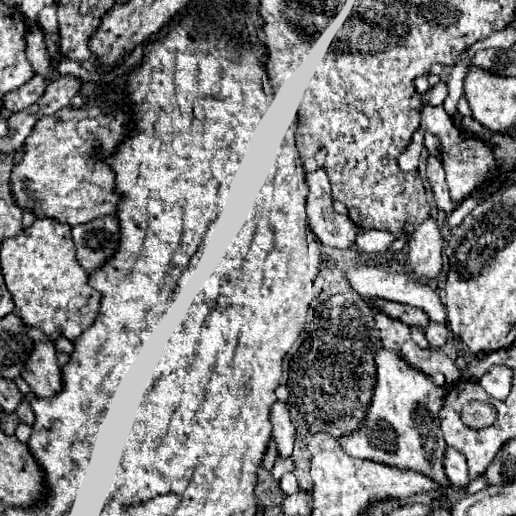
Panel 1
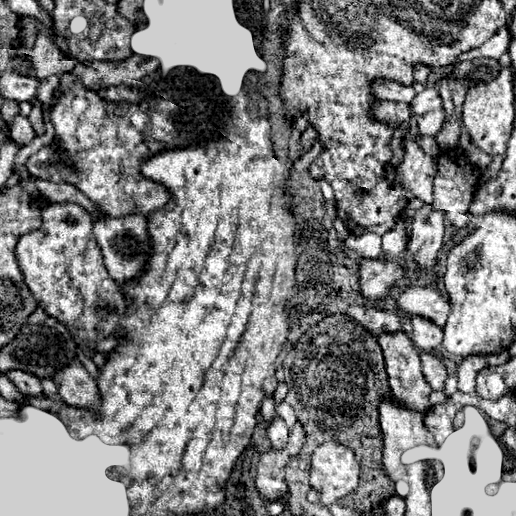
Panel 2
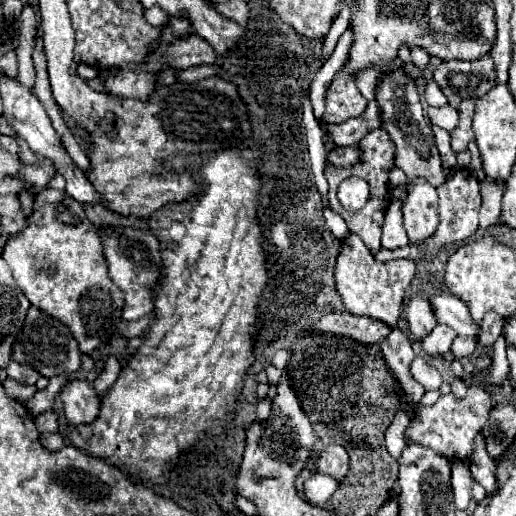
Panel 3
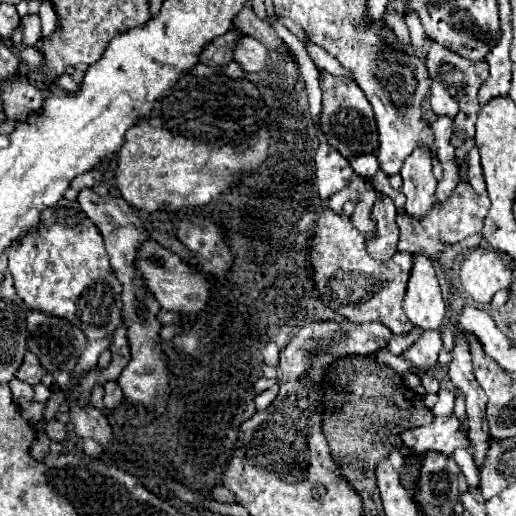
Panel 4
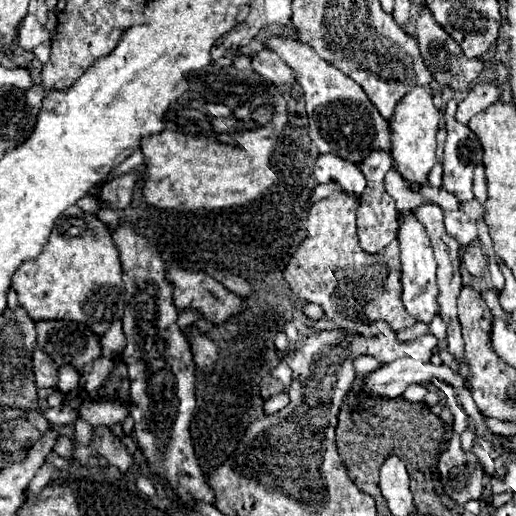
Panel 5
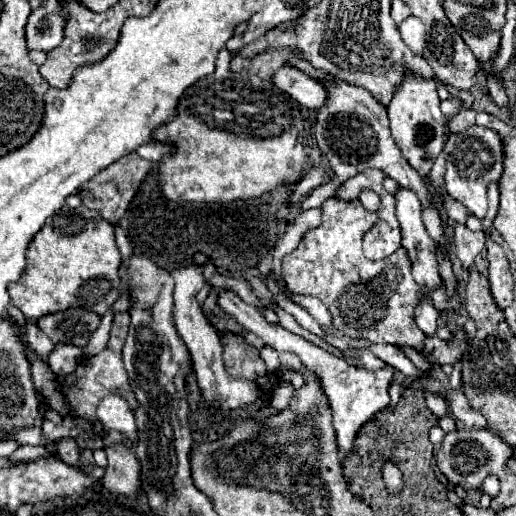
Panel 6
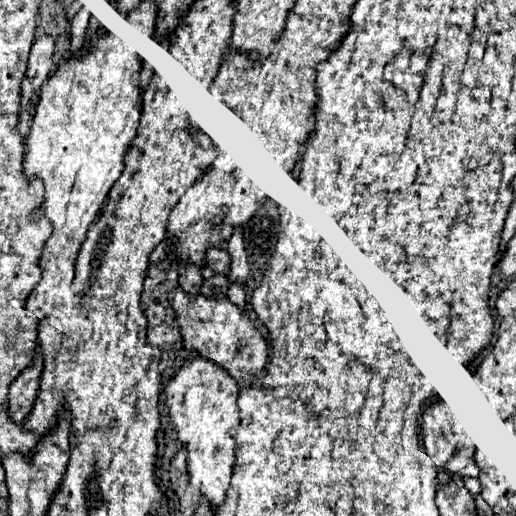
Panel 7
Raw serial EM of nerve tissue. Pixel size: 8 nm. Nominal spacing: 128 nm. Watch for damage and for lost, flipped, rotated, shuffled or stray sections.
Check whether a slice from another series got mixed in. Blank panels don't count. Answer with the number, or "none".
7

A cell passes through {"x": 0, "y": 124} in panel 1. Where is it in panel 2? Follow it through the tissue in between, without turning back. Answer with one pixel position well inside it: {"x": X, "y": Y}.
{"x": 20, "y": 128}

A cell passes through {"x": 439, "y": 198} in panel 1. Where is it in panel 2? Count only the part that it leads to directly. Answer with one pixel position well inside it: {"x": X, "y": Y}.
{"x": 417, "y": 171}

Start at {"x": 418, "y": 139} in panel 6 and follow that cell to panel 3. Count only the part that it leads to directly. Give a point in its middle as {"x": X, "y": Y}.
{"x": 420, "y": 218}

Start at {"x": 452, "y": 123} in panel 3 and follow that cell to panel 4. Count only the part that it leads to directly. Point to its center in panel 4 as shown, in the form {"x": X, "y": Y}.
{"x": 442, "y": 104}

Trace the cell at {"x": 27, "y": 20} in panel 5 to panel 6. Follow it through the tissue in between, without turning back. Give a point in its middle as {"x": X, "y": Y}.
{"x": 45, "y": 29}

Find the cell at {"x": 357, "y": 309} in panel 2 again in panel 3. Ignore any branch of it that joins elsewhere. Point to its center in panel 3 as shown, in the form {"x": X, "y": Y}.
{"x": 370, "y": 331}

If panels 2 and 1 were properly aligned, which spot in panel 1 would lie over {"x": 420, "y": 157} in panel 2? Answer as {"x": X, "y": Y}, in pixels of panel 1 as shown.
{"x": 432, "y": 151}

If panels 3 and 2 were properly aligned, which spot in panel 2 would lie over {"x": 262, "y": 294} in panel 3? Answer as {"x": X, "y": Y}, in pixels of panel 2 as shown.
{"x": 269, "y": 296}

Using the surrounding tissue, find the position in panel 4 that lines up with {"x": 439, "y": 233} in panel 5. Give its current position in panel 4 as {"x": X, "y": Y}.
{"x": 444, "y": 239}

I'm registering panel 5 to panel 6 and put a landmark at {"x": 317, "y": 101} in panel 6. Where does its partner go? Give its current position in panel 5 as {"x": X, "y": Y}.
{"x": 312, "y": 95}

